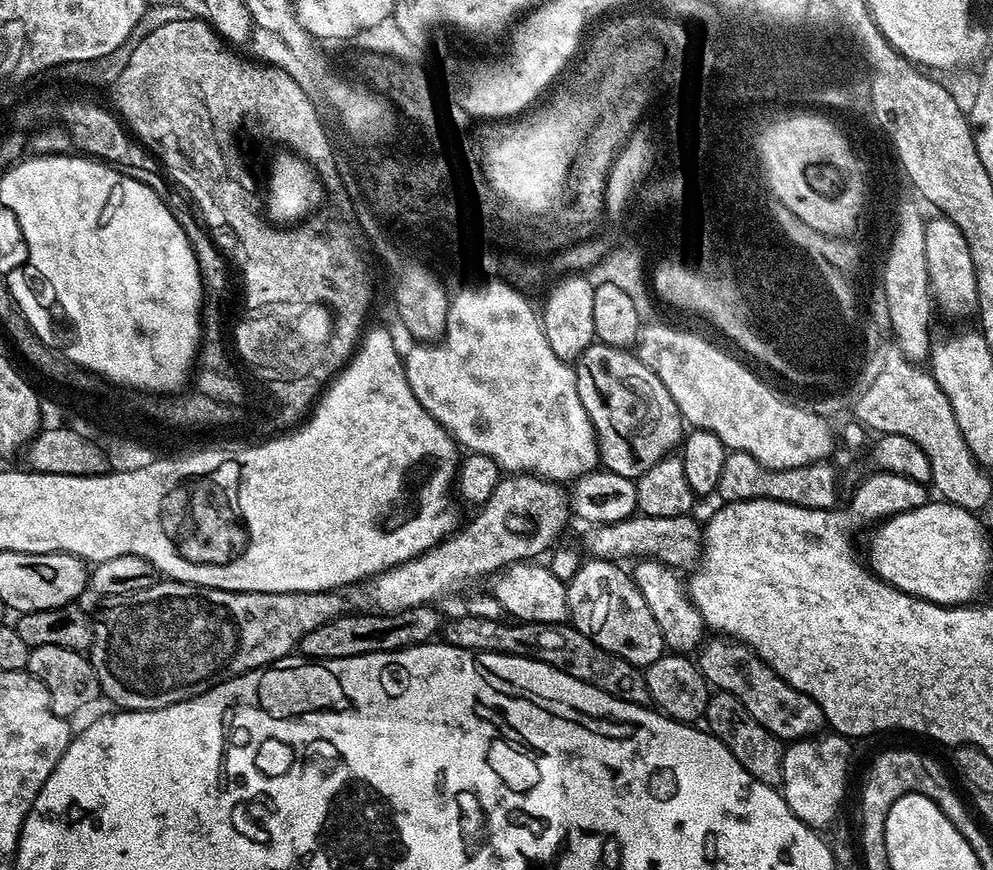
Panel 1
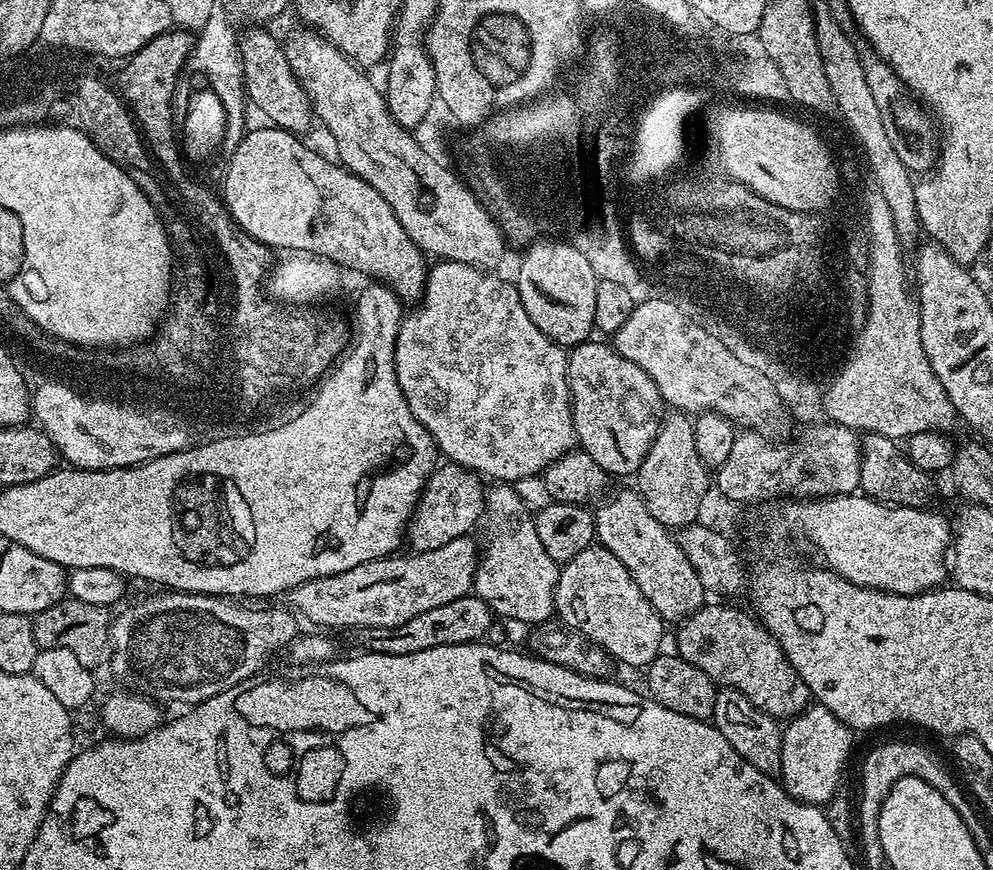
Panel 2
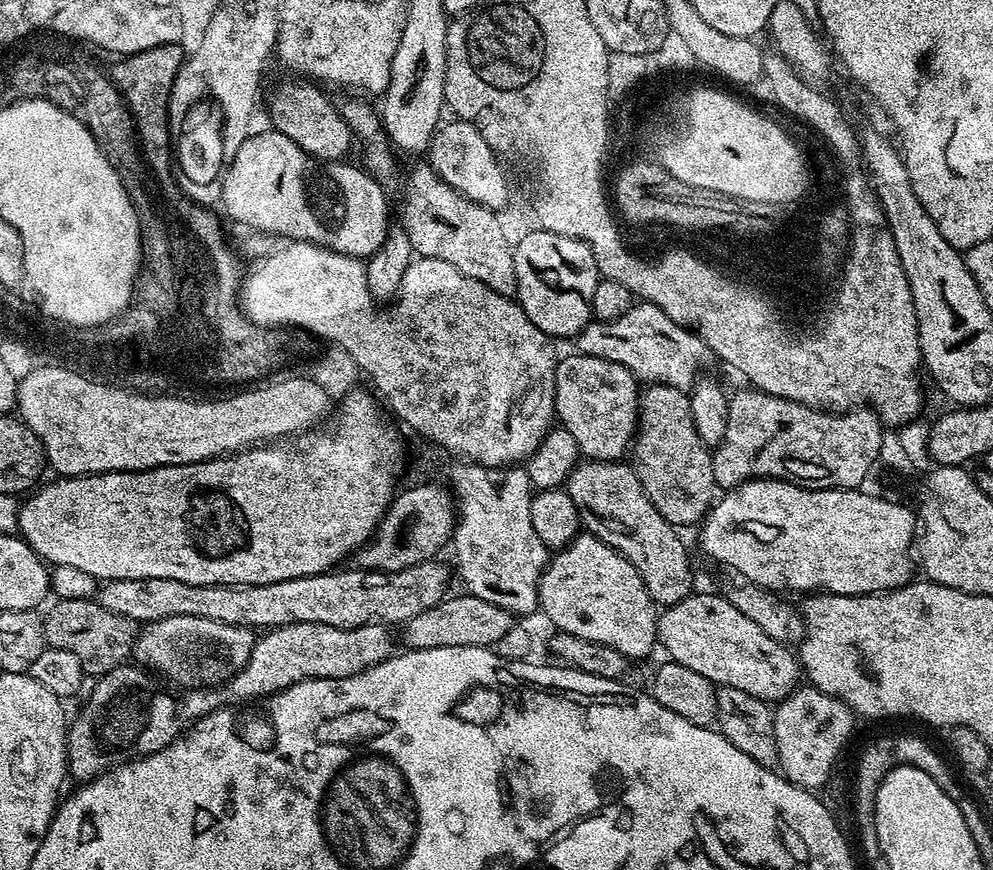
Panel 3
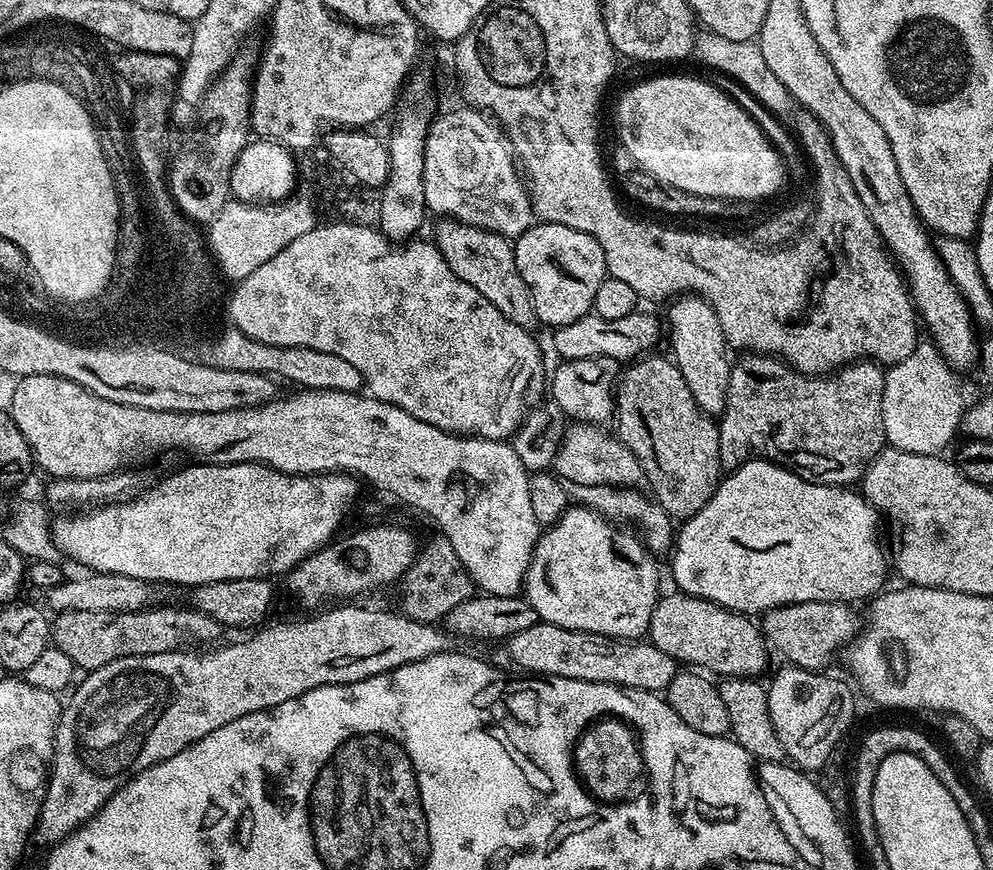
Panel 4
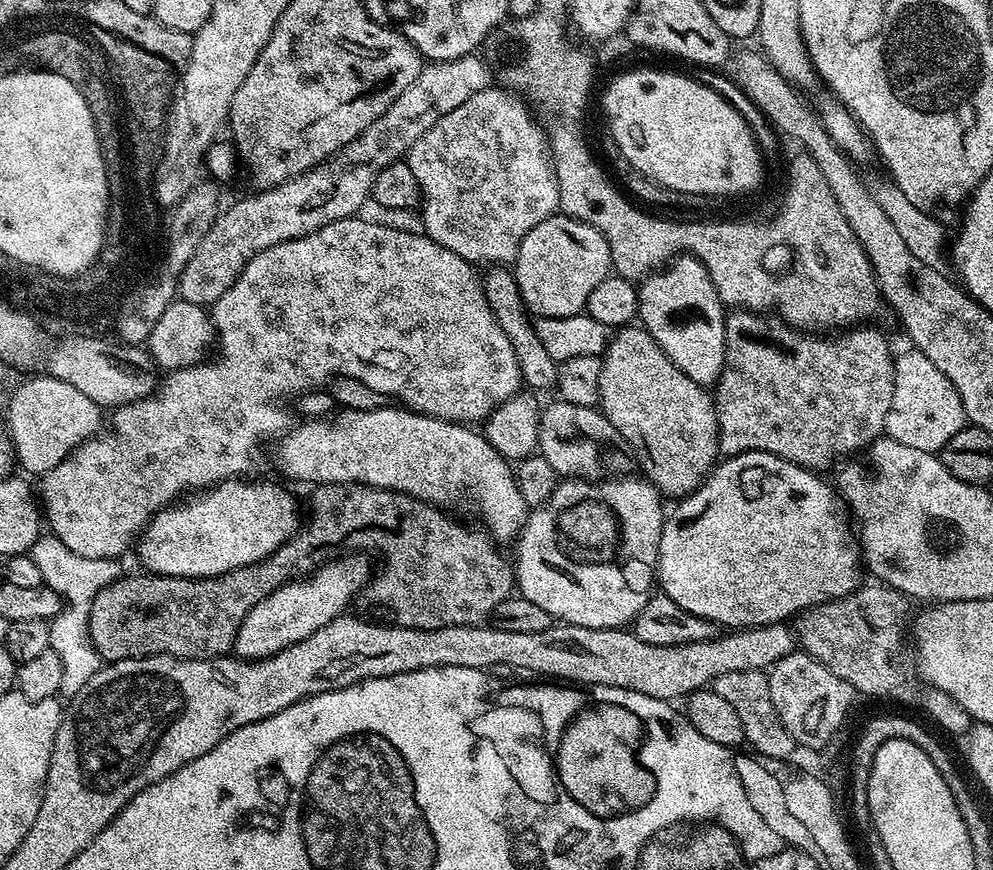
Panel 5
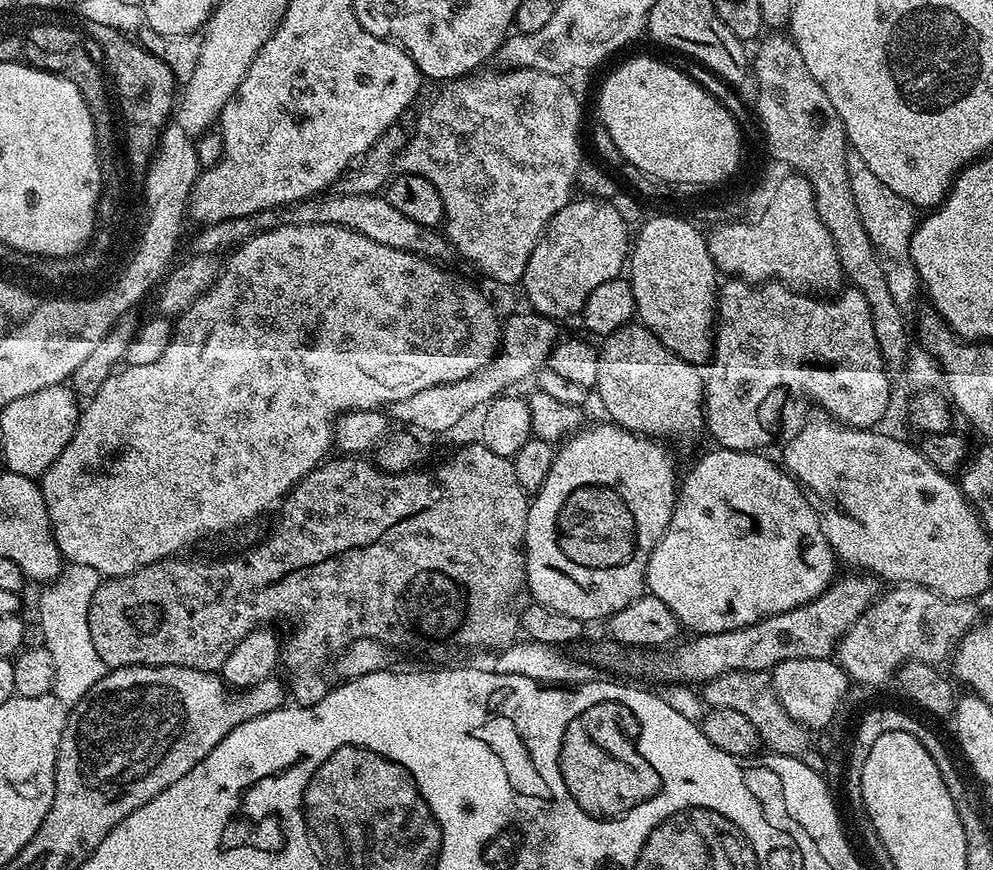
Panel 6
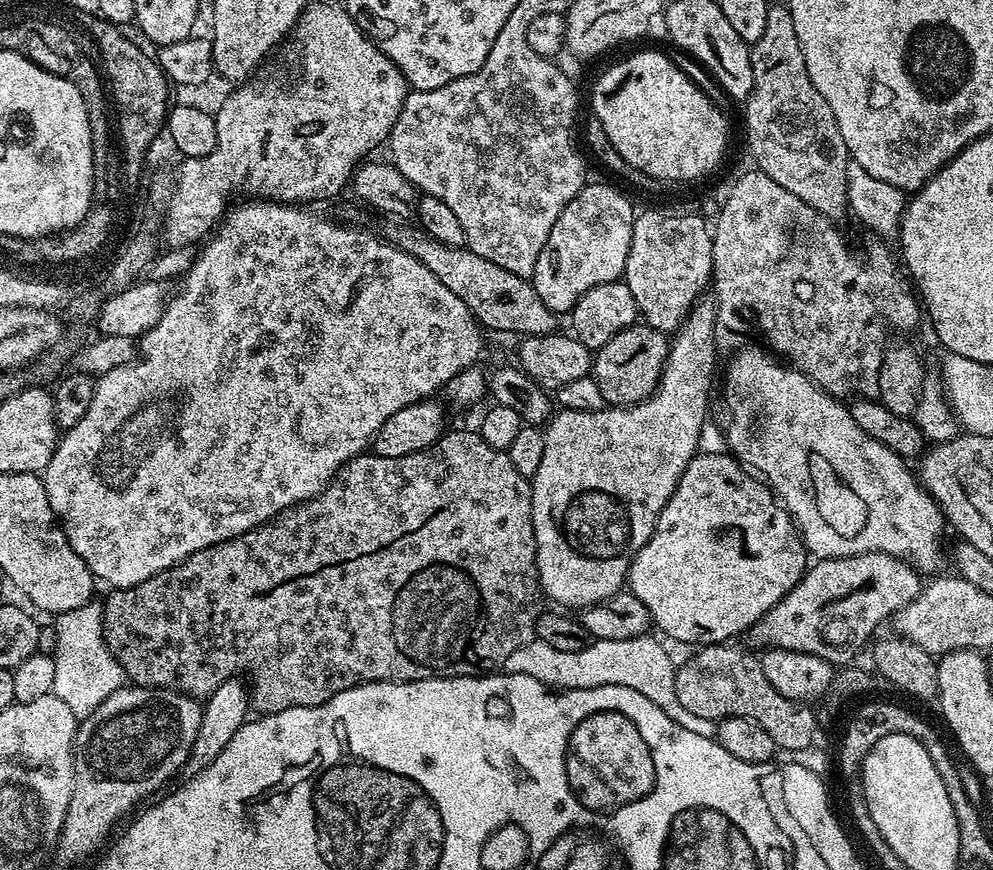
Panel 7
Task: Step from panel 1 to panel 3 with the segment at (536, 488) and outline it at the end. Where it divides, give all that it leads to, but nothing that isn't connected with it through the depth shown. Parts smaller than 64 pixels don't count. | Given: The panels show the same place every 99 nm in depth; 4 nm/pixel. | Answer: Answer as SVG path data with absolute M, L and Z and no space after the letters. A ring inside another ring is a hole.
M440 558L424 560L418 566L397 572L367 572L364 568L350 566L346 572L329 570L316 576L269 584L198 586L170 578L109 580L99 585L98 602L110 610L110 614L118 614L123 620L133 622L194 614L253 630L271 630L302 622L339 628L357 628L367 624L400 626L405 620L414 618L414 614L422 614L422 610L430 610L430 606L445 599L449 591L448 568L442 561Z

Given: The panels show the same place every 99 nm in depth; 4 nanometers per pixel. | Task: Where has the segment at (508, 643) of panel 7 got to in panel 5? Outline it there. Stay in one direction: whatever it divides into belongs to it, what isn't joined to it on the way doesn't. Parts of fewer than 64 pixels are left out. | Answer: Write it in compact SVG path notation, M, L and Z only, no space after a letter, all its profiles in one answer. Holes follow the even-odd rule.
M318 484L311 489L312 497L308 500L308 512L306 508L306 519L296 529L296 533L287 540L274 554L254 562L250 566L242 566L238 570L230 570L221 576L207 576L206 578L186 578L185 576L158 576L155 574L143 574L144 576L129 576L124 574L112 585L105 586L104 590L97 593L92 599L92 609L88 615L88 634L92 640L96 653L101 661L111 662L113 660L137 660L139 656L173 656L179 660L214 660L218 656L227 656L232 652L232 643L238 634L238 626L242 626L242 618L250 614L250 610L262 598L268 594L274 594L280 586L290 583L292 580L299 580L312 575L317 568L327 564L337 557L350 552L361 554L373 554L381 552L384 555L384 569L377 571L369 580L368 585L362 593L362 601L373 612L371 615L377 621L385 624L394 624L398 628L417 628L418 630L438 630L446 626L462 626L463 624L483 624L495 613L496 607L507 600L514 592L514 564L500 553L501 545L483 527L467 528L456 520L451 520L445 509L437 508L434 504L428 504L425 500L415 500L401 492L392 492L389 488L375 488L369 484Z

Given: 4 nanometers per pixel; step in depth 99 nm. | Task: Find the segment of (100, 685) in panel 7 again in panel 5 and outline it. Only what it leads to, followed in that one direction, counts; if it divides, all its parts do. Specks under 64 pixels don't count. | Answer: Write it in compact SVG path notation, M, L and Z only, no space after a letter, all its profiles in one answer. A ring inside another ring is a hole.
M51 534L41 535L29 549L28 555L41 571L44 586L60 595L64 603L60 613L48 625L48 647L54 650L54 654L58 654L58 659L62 662L60 696L71 698L78 694L78 690L82 690L82 686L86 686L86 682L90 682L90 678L94 678L94 674L98 674L102 666L100 656L89 638L88 615L92 609L92 599L97 593L103 591L105 586L112 585L124 574L120 564L122 562L118 558L85 558L67 549L61 539Z

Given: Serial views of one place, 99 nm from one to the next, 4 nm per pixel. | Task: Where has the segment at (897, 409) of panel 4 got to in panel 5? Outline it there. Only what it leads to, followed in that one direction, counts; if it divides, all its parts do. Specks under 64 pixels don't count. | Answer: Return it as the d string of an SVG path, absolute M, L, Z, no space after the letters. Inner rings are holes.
M910 348L895 357L894 397L887 411L885 433L914 450L939 453L960 429L967 427L967 416L954 384L938 366L920 351Z

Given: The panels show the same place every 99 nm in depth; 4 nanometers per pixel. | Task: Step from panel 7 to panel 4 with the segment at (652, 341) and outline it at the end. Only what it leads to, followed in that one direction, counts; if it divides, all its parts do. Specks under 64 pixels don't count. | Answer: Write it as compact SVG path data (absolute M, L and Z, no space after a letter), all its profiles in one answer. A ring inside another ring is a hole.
M648 354L637 358L623 369L616 385L616 410L614 413L615 435L625 444L642 466L651 495L662 510L683 522L698 514L720 485L720 430L717 421L708 416L694 402L686 378L677 370L675 363L667 355Z

